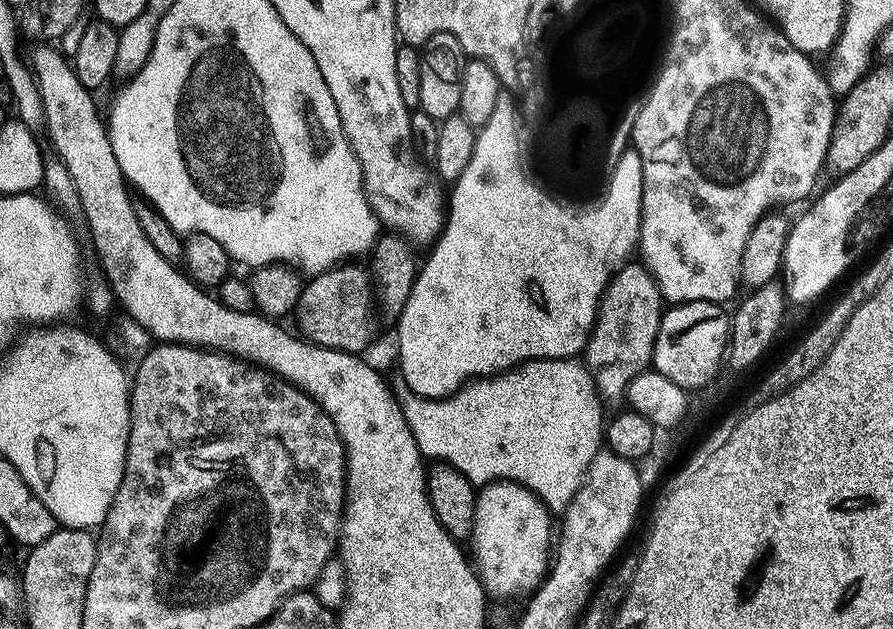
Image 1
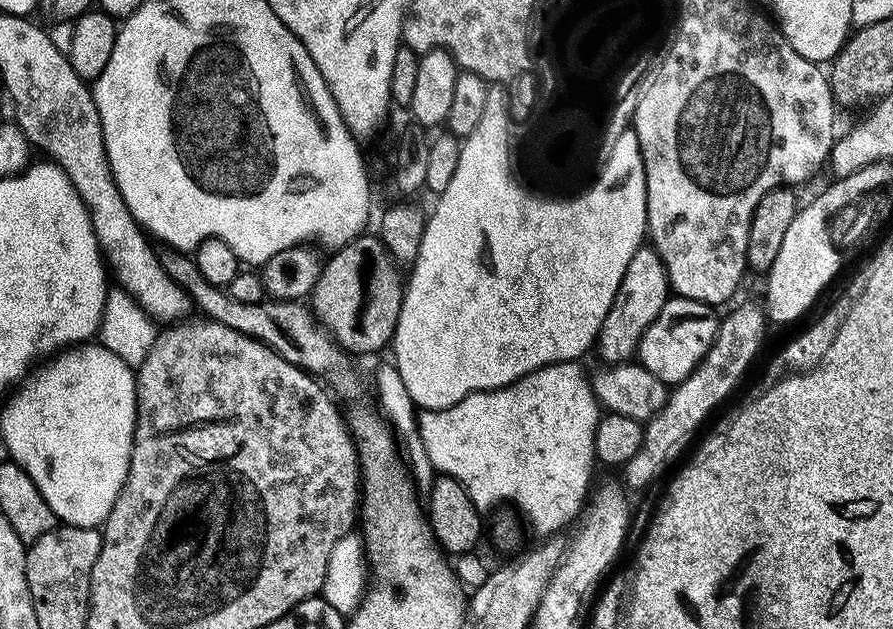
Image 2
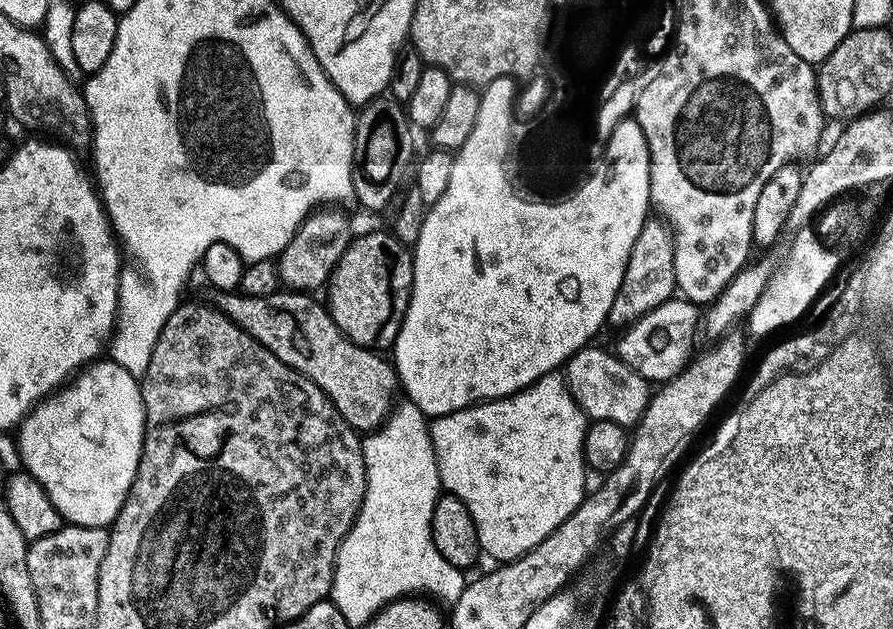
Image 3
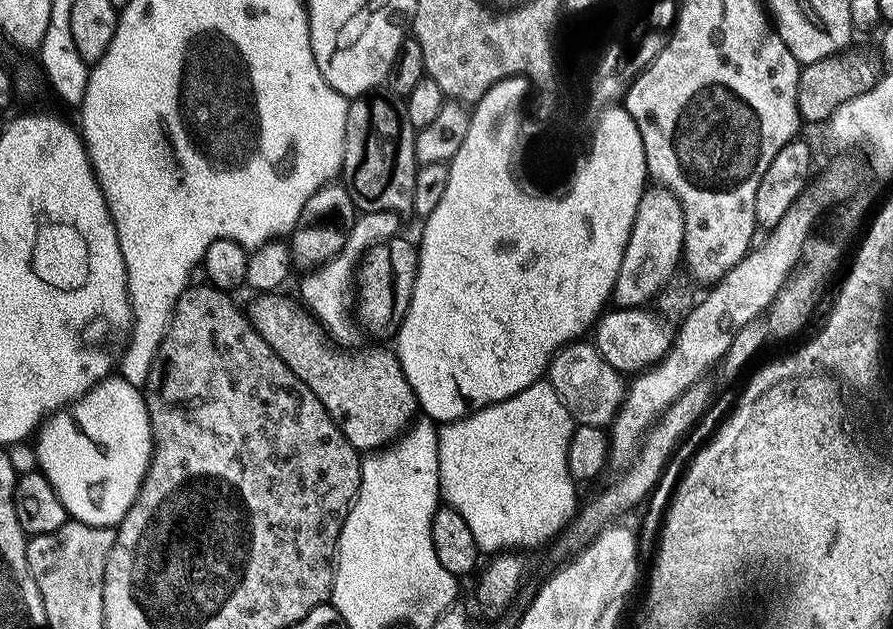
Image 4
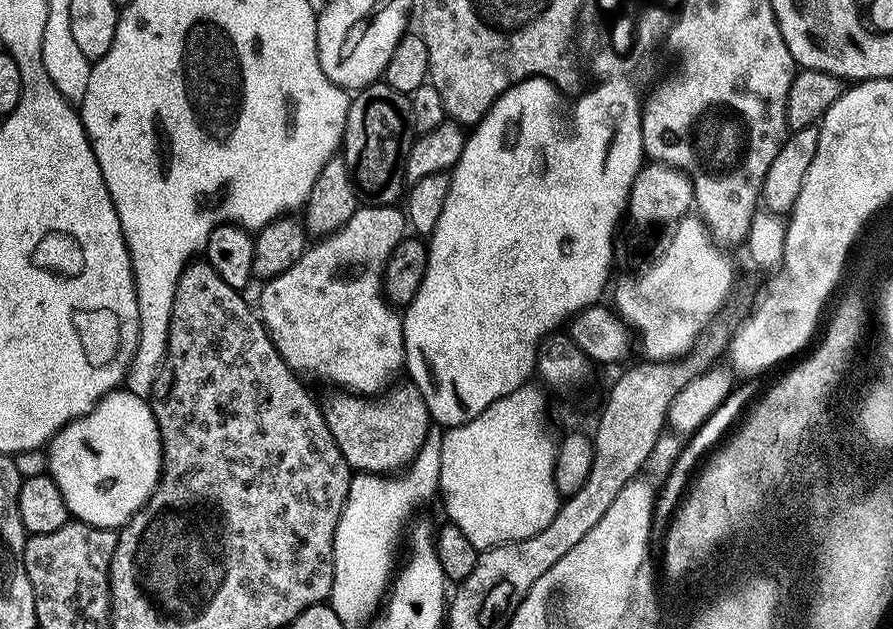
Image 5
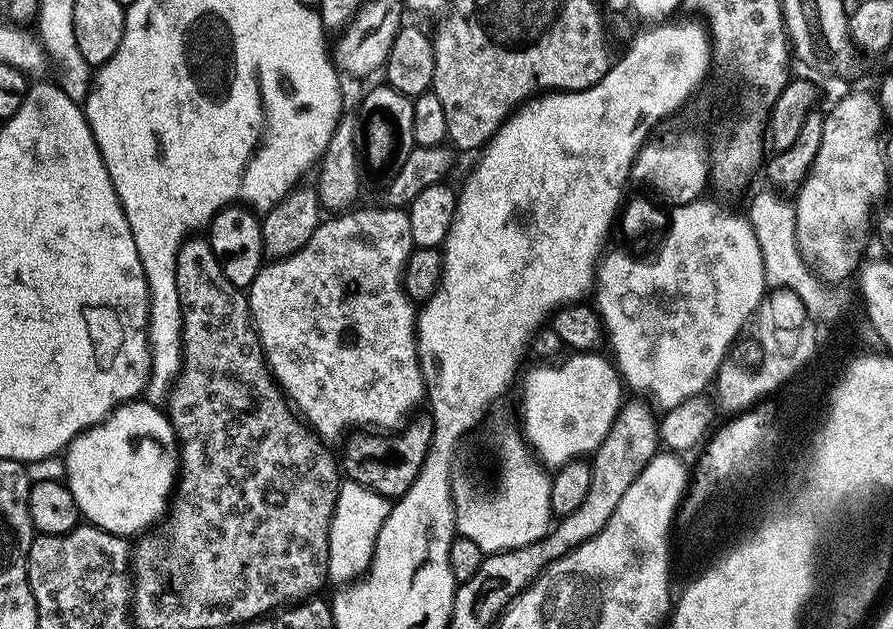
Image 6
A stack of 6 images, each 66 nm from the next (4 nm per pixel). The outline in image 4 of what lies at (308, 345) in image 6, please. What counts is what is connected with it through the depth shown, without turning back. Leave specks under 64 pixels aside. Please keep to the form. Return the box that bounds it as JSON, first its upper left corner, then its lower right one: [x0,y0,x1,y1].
[298,212,401,346]

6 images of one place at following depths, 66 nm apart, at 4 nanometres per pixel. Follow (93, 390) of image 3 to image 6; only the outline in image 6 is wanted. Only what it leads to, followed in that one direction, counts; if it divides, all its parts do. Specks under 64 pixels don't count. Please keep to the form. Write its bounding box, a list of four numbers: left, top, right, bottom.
[62,398,178,538]

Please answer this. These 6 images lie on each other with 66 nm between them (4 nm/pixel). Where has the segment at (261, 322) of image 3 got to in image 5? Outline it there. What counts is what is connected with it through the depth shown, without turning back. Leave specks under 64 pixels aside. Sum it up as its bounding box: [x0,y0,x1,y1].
[322,382,434,474]

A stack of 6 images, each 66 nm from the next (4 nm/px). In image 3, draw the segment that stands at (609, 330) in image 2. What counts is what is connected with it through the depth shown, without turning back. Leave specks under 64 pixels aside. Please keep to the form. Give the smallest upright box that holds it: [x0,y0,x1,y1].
[608,218,676,326]

